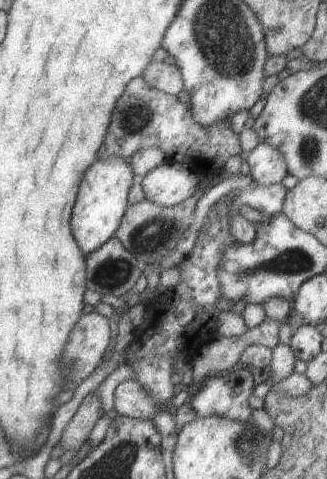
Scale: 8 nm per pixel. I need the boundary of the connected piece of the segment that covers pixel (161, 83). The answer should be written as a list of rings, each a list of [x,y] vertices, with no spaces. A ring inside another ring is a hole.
[[[151,61],[145,69],[143,69],[143,79],[147,84],[158,91],[165,94],[177,96],[183,90],[183,81],[179,69],[173,64],[164,63],[162,61]]]

